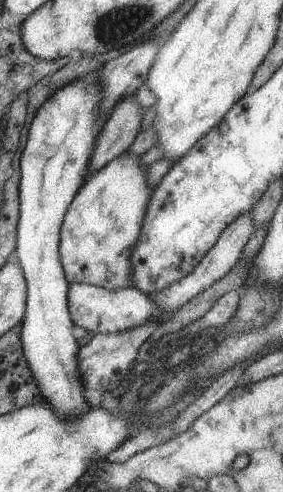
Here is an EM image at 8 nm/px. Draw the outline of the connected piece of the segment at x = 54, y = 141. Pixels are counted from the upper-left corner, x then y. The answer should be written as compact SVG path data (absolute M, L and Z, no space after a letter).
M94 72L84 81L77 81L74 84L68 84L65 88L60 88L60 91L53 93L50 99L44 102L35 120L32 120L27 146L21 156L19 183L21 206L17 227L16 256L27 283L27 302L21 340L26 359L38 382L38 389L47 401L47 406L69 419L82 415L90 406L85 403L84 388L81 386L81 377L77 368L77 353L80 347L74 338L75 324L67 304L70 283L63 270L59 241L64 216L74 196L86 182L87 165L91 159L97 135L104 124L104 120L97 112L101 93L95 80L96 73Z

